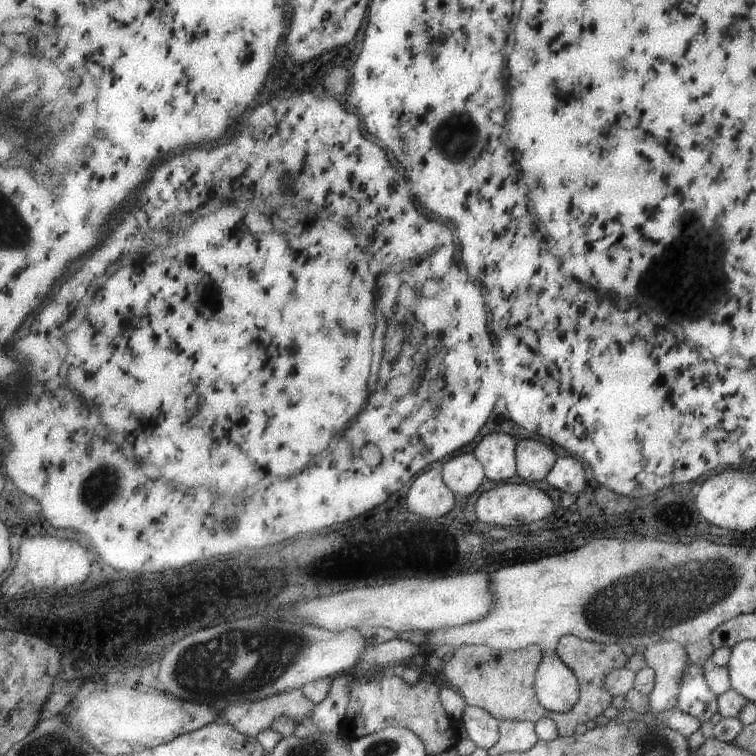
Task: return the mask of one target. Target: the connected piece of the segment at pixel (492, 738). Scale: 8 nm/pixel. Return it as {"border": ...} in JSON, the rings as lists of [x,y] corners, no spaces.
{"border":[[[466,705],[463,712],[465,733],[475,746],[490,750],[499,740],[499,720],[483,708]]]}

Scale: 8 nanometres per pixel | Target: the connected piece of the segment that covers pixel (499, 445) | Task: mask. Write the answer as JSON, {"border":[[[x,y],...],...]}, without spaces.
{"border":[[[490,434],[474,449],[473,453],[494,483],[503,483],[517,475],[516,445],[516,440],[510,434]]]}

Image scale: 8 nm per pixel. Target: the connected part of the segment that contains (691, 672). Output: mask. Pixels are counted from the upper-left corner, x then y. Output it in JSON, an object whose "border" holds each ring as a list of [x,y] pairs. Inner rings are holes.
{"border":[[[688,662],[682,674],[676,708],[690,714],[702,723],[719,712],[718,695],[715,694],[704,676],[704,666]]]}

